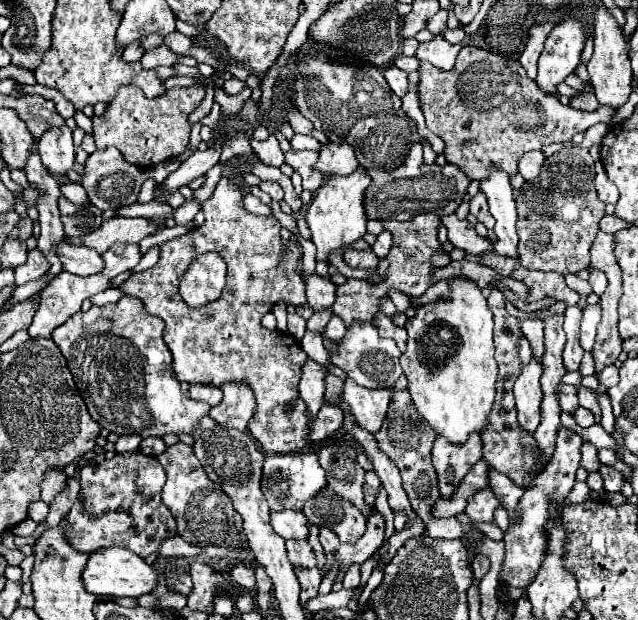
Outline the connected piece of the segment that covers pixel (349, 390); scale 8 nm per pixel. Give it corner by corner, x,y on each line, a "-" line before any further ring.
346,379
338,407
344,413
350,411
358,427
366,429
368,433
376,433
386,415
390,395
390,389
366,389
360,387
356,381

